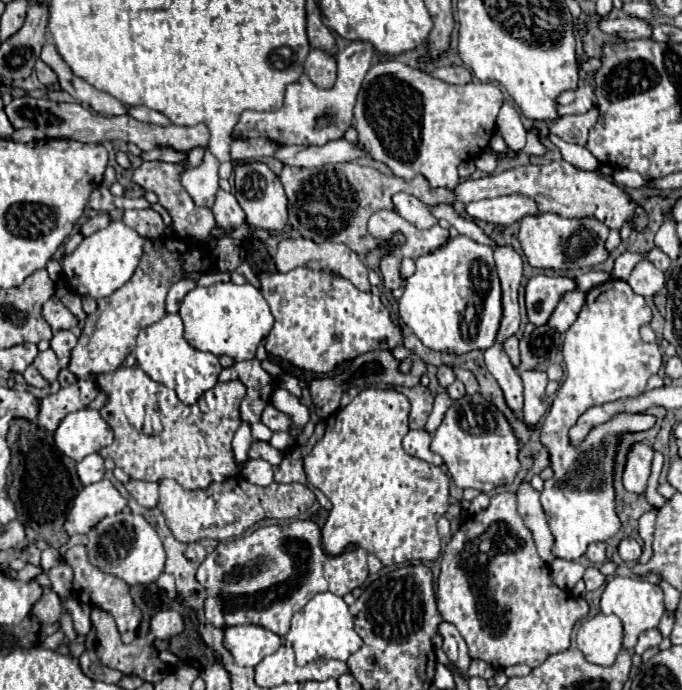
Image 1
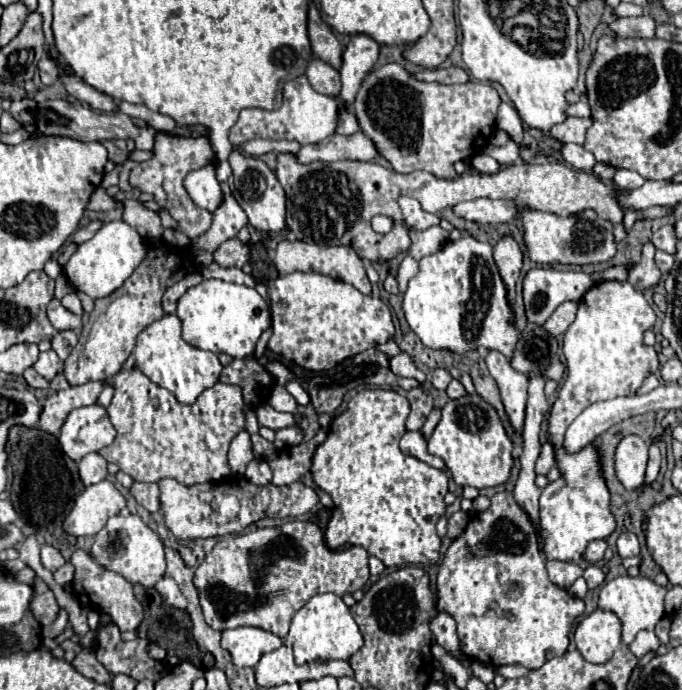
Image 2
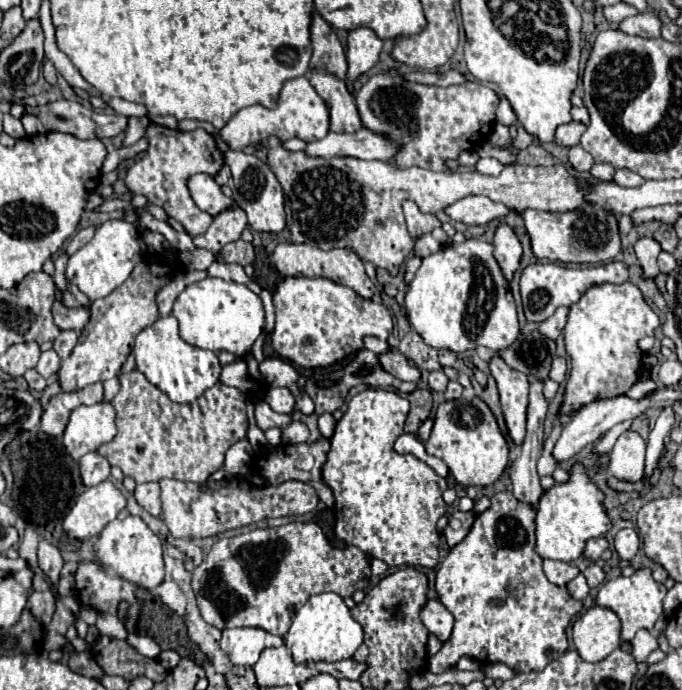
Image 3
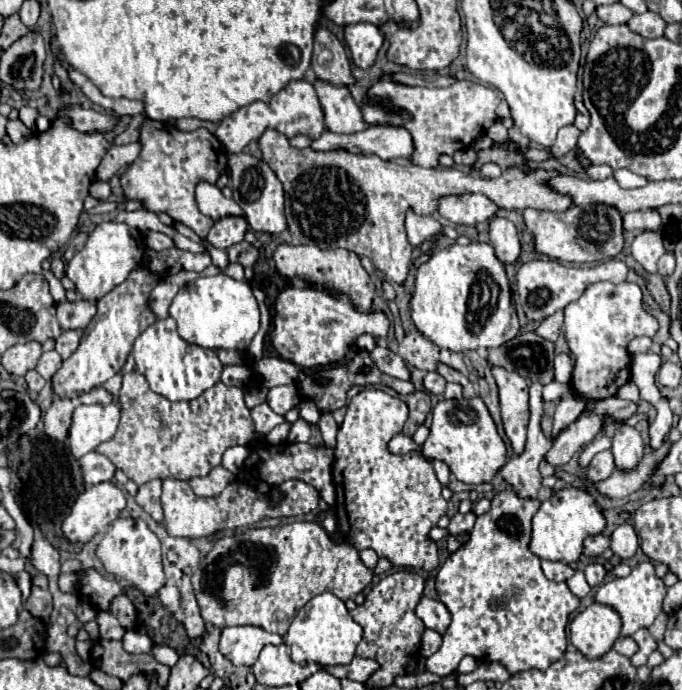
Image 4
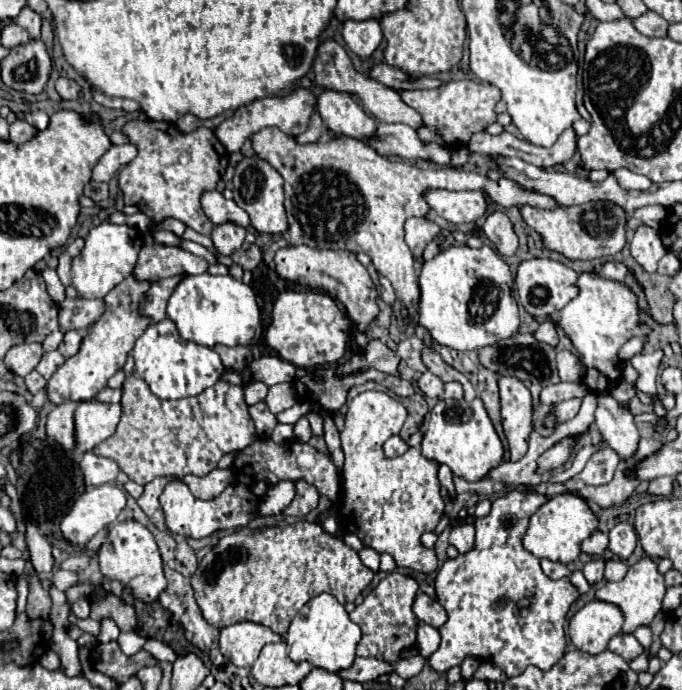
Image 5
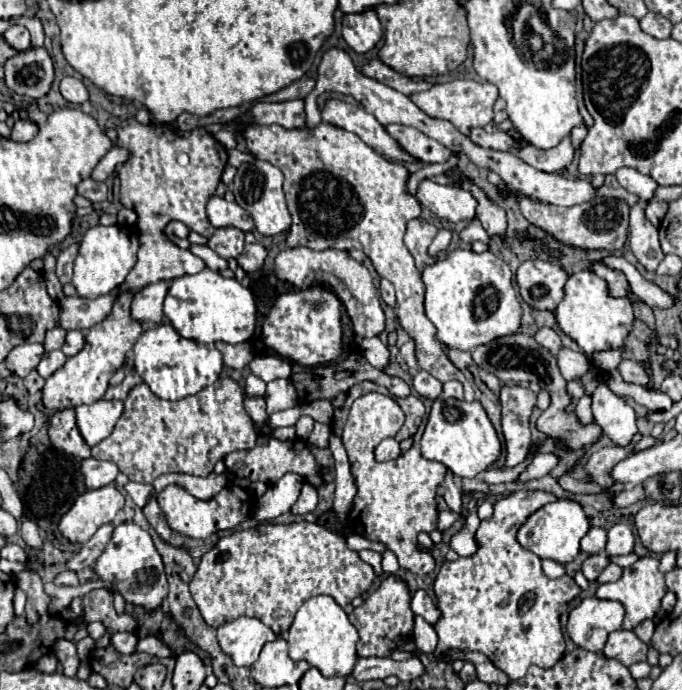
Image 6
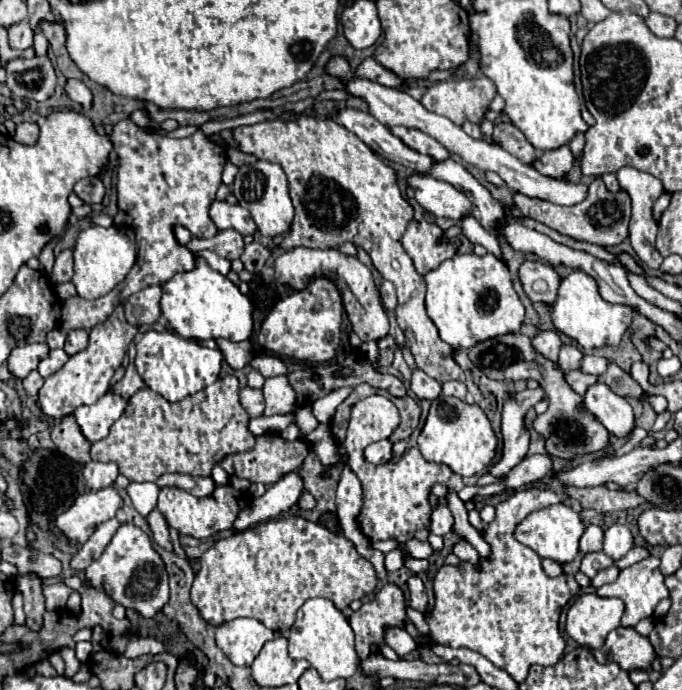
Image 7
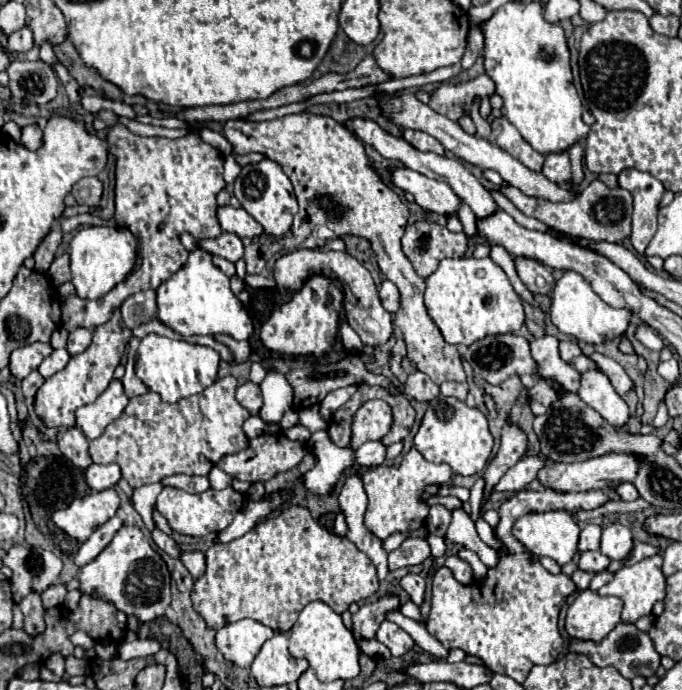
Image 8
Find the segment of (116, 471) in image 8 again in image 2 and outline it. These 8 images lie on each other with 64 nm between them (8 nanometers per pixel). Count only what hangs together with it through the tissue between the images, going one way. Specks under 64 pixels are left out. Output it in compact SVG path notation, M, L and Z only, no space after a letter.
M86 454L78 462L80 478L82 478L84 486L92 486L92 484L98 484L100 480L104 480L106 474L108 474L106 466L108 466L108 462L100 454Z

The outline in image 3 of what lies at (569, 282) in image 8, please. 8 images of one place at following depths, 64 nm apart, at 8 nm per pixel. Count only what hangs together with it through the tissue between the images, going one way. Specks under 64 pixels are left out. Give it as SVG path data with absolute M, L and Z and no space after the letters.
M624 282L620 286L596 284L570 306L564 336L566 352L572 358L572 368L566 380L564 402L560 406L562 426L570 422L570 410L600 398L620 396L638 382L642 366L640 360L644 354L636 342L644 336L654 336L658 324L658 316L644 302L642 292L632 282Z

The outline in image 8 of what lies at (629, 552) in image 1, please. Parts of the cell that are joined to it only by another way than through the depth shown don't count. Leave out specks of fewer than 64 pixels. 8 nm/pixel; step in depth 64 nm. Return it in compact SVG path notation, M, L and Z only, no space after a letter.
M610 524L602 530L600 552L610 560L622 560L632 548L632 532L622 524Z

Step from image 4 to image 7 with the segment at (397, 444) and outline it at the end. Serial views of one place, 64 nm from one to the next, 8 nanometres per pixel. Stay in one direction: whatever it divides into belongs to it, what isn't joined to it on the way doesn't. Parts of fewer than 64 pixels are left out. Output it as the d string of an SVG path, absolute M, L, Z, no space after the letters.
M388 440L368 444L364 450L364 460L372 464L386 464L390 458L392 458L392 444Z

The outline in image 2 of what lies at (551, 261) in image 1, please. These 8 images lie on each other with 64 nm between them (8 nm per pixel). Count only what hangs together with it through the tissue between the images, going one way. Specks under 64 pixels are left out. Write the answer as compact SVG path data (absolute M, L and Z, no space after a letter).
M524 210L524 242L530 258L536 264L598 264L614 258L616 242L614 242L614 224L610 220L600 218L594 210L584 210L574 216L558 216L540 210Z

